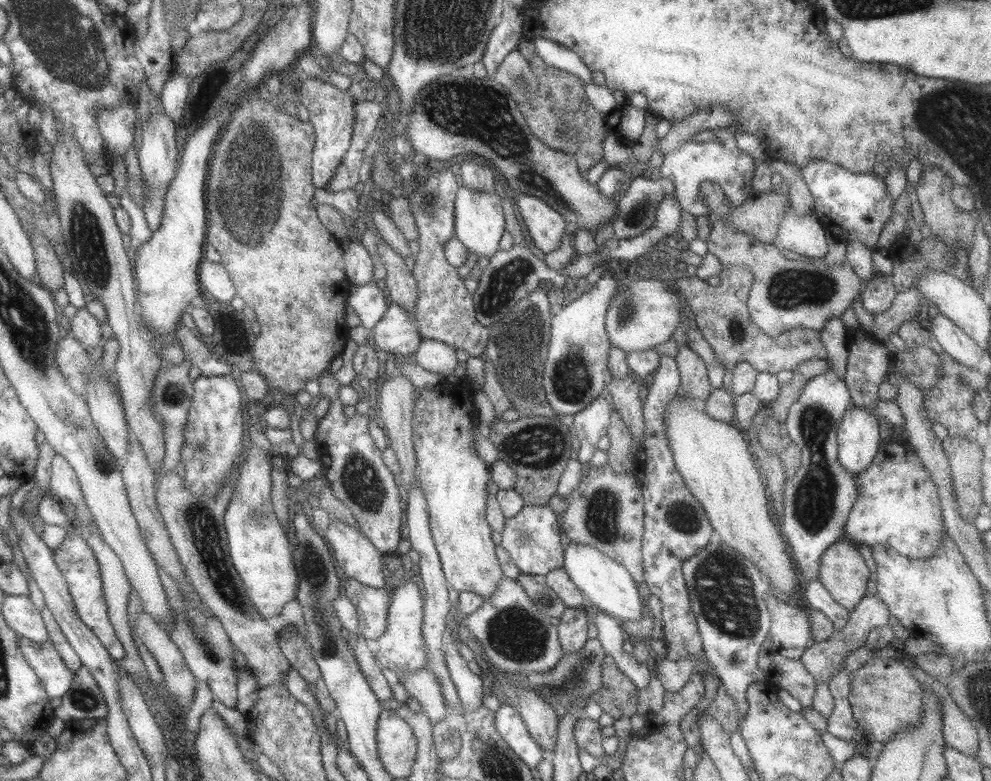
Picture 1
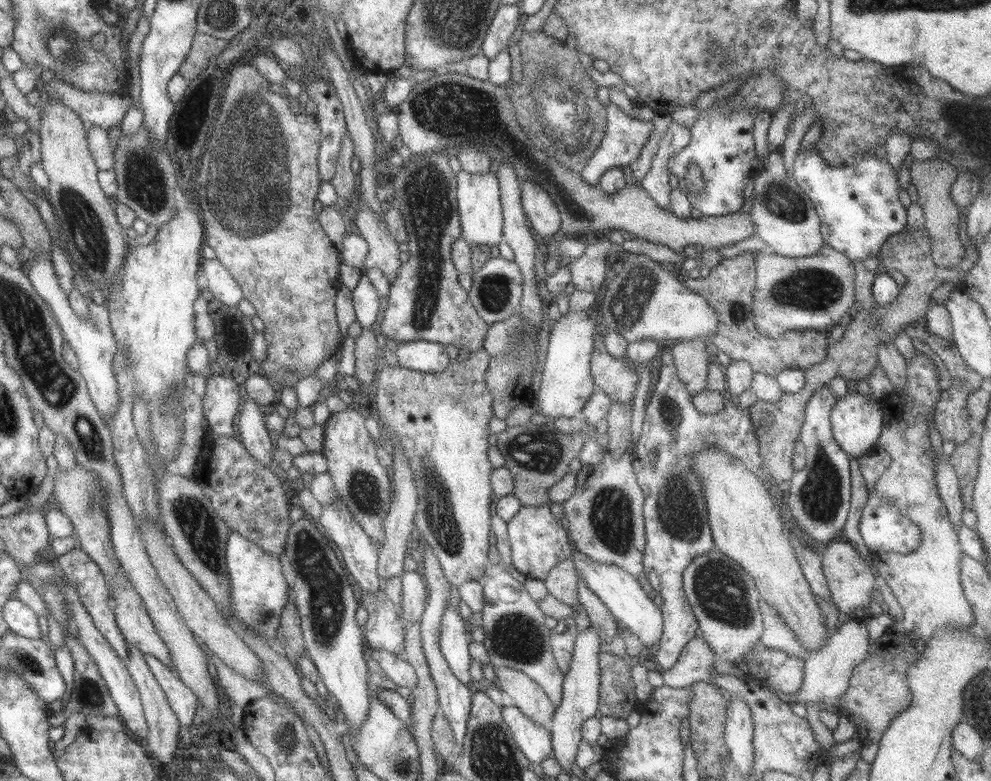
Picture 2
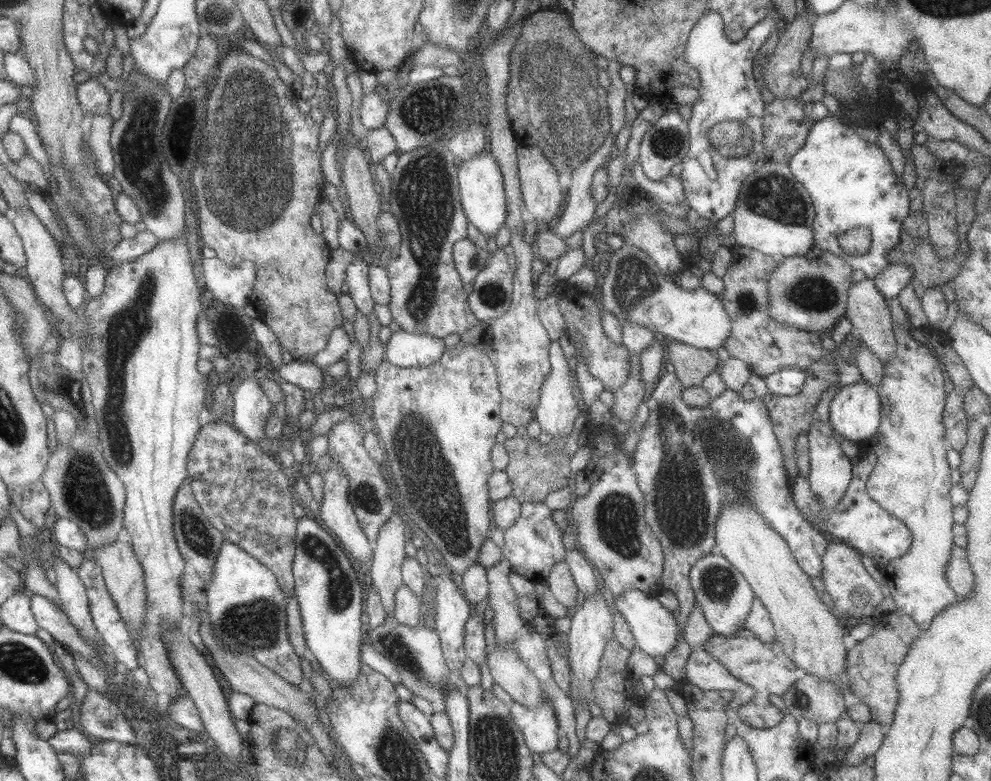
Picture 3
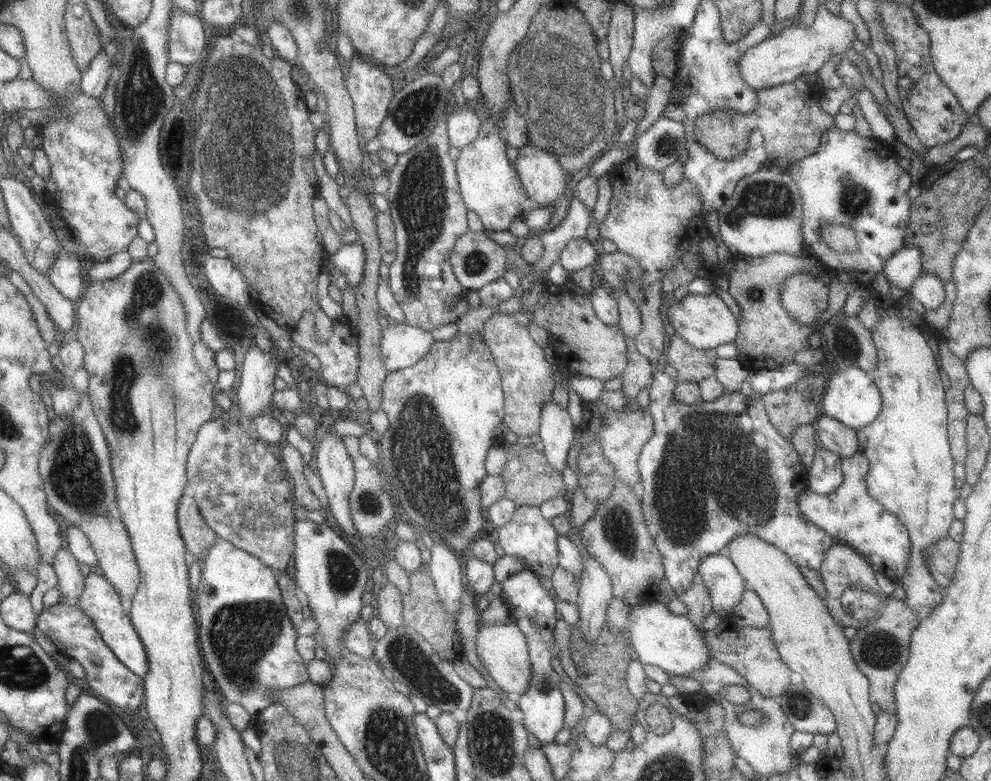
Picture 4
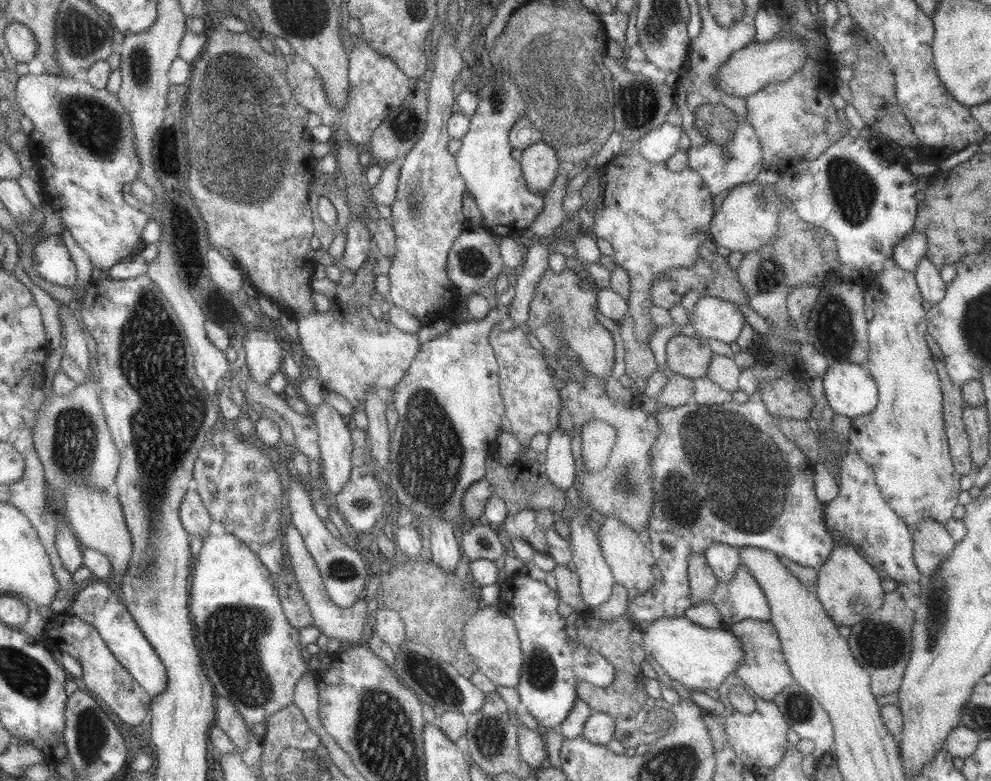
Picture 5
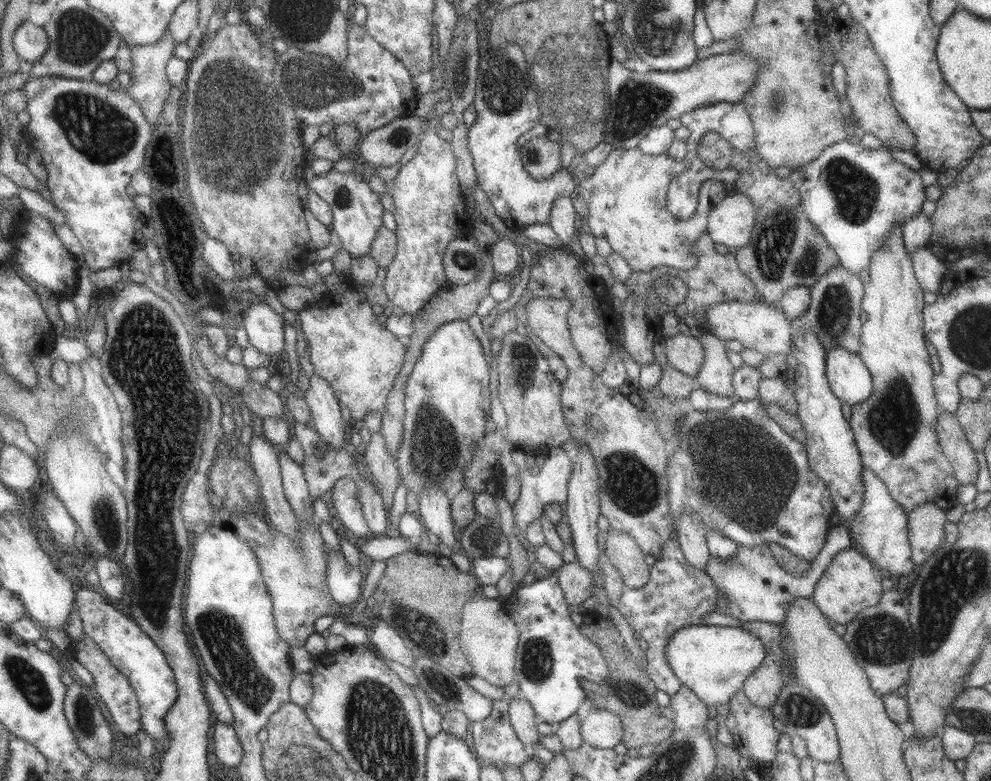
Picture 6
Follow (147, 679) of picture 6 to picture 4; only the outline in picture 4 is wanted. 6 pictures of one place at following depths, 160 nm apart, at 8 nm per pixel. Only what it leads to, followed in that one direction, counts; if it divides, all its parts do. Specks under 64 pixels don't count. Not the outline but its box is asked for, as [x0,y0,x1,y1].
[78,569,150,678]

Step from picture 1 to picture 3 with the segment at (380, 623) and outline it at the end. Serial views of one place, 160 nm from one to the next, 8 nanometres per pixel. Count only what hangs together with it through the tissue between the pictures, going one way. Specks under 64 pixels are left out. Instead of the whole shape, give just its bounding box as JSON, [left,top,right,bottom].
[364,616,466,705]

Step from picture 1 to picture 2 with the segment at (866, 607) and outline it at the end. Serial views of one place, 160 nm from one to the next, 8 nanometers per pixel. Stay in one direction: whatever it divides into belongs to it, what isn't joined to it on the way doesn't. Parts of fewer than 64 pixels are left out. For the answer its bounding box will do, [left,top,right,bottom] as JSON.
[780,617,871,708]

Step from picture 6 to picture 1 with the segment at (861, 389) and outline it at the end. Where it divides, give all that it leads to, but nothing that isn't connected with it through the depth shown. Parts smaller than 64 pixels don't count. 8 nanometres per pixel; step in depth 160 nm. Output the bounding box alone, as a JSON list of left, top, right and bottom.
[836,406,883,477]

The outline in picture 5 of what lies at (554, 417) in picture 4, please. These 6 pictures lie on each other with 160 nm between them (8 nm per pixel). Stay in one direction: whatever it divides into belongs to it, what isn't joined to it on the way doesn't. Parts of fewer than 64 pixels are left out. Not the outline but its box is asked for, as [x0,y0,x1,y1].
[542,425,575,492]

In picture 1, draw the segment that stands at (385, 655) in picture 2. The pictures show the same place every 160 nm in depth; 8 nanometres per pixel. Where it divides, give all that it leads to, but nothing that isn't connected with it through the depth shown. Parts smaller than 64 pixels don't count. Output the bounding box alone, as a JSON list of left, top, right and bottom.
[401,669,447,725]

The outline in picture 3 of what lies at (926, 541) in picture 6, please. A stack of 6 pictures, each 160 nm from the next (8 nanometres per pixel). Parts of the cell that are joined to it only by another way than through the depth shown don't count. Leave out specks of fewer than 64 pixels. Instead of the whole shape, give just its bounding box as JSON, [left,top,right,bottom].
[945,546,975,601]

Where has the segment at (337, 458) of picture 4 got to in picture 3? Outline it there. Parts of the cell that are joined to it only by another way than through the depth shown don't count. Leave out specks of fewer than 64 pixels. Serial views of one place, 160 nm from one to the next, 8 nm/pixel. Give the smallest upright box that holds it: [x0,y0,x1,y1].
[316,454,373,567]

